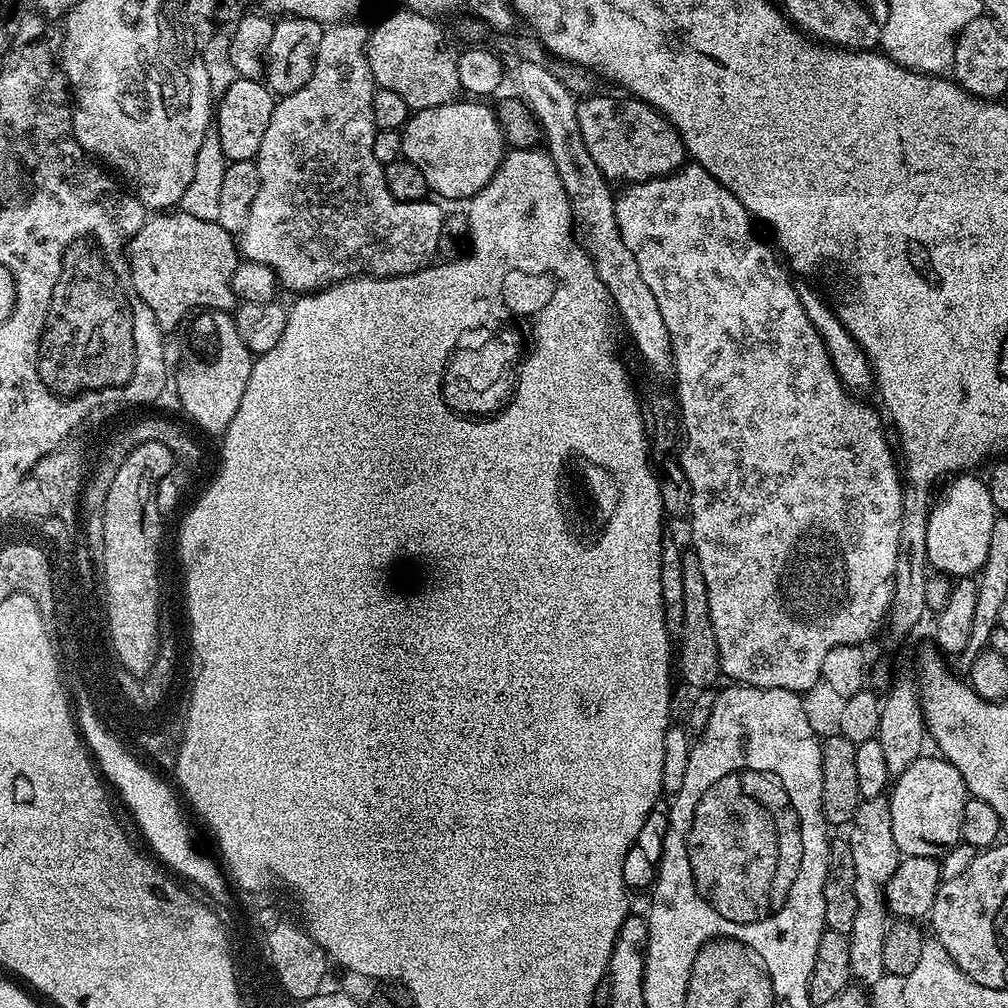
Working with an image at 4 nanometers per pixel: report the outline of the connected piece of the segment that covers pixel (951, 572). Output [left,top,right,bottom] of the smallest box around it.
[926,474,997,578]

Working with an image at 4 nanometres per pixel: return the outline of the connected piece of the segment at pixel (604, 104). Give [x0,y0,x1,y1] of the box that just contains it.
[577,95,686,182]

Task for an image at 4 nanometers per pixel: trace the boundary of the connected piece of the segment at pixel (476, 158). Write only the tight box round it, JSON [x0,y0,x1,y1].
[401,98,506,201]

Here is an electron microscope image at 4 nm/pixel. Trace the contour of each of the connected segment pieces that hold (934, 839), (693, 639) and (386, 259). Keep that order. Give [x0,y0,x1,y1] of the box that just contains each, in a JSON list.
[[890,754,970,858],[678,550,721,690],[238,22,444,294]]

